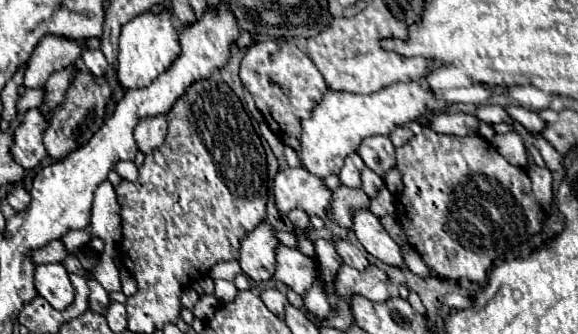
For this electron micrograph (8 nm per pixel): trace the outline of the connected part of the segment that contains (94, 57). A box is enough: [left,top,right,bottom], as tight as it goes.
[81,48,107,76]

